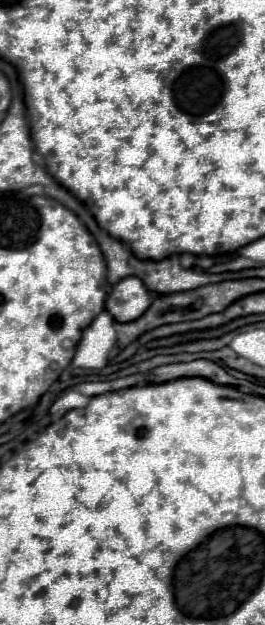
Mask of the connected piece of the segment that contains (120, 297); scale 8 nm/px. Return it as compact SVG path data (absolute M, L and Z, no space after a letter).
M125 277L119 281L105 301L105 309L119 323L139 319L151 305L151 295L139 277Z

